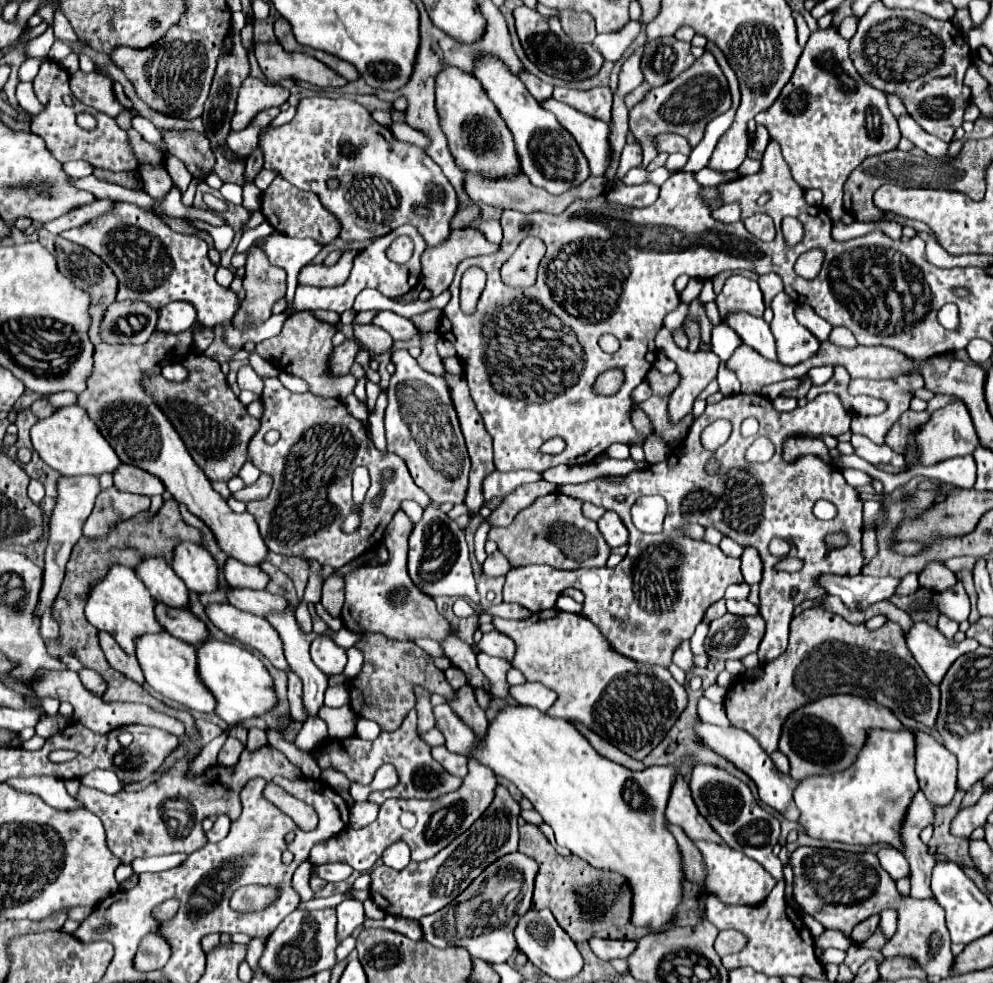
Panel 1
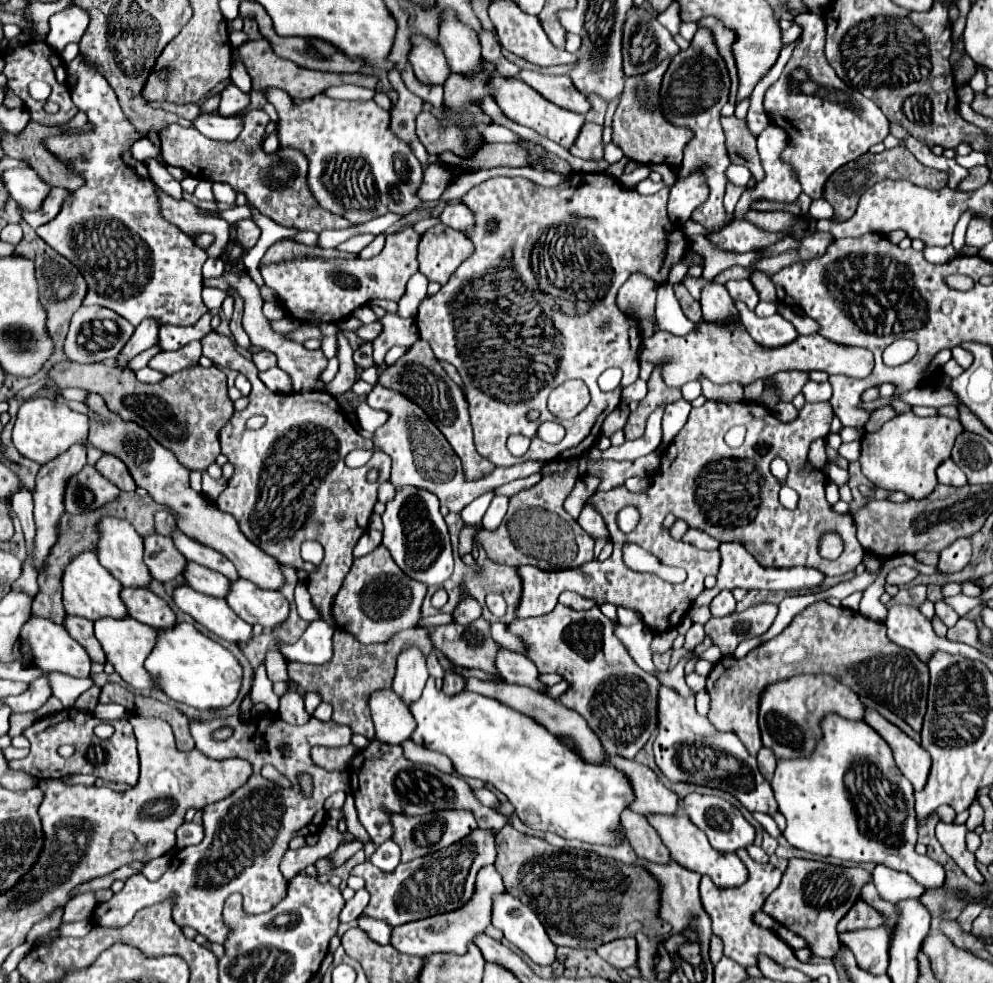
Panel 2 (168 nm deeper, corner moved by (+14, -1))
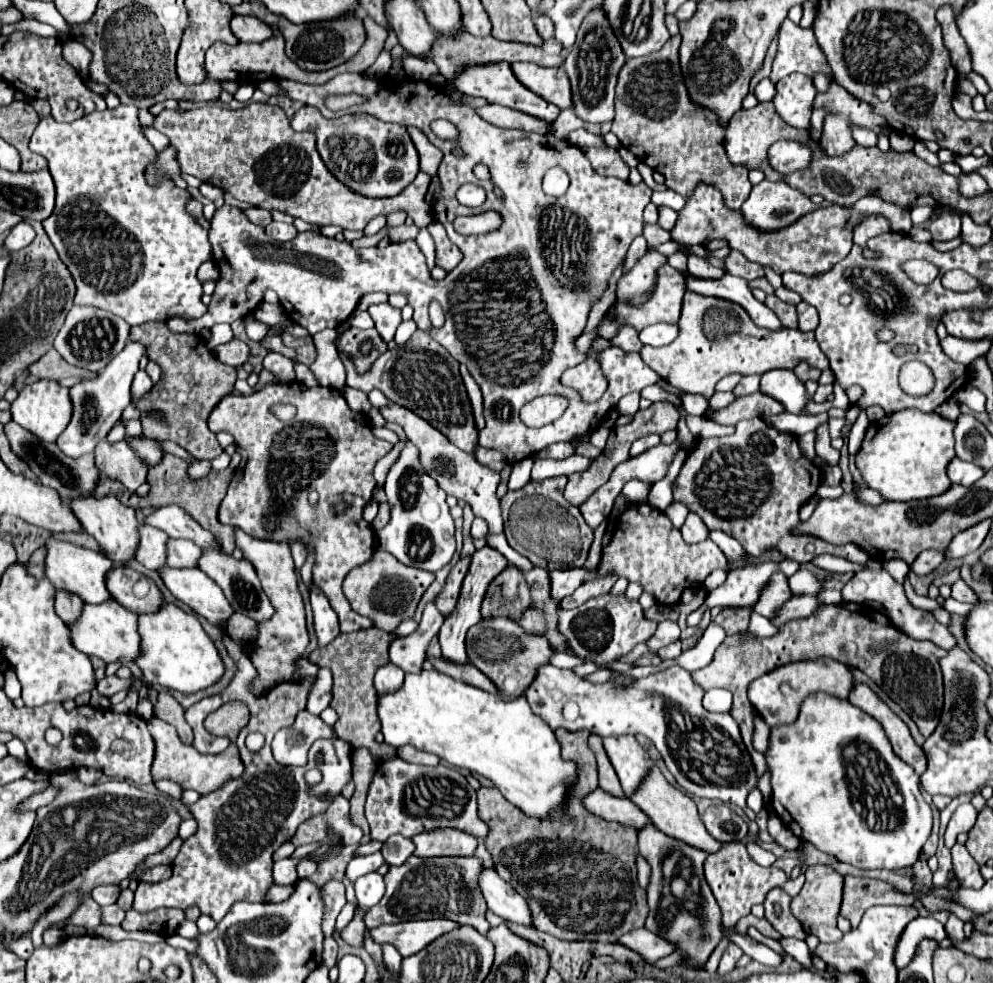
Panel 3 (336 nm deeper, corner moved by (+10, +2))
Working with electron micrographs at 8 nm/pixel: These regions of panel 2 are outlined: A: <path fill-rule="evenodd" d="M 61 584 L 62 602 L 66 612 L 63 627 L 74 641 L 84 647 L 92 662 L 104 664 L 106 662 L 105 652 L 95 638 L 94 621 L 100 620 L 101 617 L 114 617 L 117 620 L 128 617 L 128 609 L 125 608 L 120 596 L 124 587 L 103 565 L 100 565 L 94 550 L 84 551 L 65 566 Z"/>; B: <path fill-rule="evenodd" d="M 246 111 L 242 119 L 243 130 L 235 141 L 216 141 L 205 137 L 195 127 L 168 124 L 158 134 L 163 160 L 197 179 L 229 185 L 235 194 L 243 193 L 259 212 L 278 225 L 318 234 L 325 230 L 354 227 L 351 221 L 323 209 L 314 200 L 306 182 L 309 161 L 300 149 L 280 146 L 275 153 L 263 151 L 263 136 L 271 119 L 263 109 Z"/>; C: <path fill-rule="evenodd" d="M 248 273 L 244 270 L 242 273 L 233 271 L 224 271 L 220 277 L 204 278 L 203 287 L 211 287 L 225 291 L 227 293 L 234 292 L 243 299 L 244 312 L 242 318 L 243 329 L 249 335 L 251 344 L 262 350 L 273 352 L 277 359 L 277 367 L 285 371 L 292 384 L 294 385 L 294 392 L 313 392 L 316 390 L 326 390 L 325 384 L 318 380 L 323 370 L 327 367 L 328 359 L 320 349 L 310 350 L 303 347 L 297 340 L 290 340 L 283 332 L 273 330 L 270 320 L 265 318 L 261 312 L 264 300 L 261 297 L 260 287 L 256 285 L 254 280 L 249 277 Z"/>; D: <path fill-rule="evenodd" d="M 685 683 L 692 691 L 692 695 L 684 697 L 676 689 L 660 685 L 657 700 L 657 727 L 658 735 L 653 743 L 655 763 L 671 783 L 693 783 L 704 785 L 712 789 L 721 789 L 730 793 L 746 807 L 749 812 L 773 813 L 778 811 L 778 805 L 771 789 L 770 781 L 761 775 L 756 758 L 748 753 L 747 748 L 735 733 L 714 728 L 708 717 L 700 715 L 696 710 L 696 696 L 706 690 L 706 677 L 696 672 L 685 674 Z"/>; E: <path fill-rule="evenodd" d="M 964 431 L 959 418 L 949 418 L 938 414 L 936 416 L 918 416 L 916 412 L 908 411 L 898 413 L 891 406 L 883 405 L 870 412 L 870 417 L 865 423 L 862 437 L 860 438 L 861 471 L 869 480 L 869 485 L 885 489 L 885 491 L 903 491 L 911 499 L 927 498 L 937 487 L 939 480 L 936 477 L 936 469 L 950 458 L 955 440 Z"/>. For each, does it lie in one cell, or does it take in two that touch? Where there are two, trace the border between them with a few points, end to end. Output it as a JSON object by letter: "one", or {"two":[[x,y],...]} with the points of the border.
{"A":{"two":[[66,614],[82,616],[93,622]]},"B":"one","C":"one","D":"one","E":{"two":[[899,413],[889,418],[877,430],[863,432]]}}

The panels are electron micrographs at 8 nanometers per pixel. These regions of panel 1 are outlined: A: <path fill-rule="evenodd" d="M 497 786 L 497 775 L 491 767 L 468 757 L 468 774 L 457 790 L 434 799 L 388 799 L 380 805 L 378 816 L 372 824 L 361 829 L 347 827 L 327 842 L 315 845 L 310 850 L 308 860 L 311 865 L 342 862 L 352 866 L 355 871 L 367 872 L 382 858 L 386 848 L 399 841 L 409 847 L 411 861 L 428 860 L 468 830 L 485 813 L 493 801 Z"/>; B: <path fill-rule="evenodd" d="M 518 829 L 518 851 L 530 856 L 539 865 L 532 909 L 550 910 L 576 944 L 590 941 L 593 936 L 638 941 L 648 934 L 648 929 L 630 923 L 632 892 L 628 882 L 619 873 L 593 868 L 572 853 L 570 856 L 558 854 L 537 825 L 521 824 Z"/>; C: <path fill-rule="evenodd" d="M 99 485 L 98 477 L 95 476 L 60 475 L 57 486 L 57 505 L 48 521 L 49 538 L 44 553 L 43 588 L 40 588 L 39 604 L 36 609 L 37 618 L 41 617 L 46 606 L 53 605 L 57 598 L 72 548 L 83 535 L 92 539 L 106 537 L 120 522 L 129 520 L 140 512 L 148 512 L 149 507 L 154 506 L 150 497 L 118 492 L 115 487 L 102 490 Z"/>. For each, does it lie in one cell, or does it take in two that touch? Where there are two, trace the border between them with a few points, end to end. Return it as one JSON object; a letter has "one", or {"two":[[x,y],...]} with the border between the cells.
{"A":"one","B":"one","C":{"two":[[101,489],[94,500],[90,513],[81,526],[83,534]]}}

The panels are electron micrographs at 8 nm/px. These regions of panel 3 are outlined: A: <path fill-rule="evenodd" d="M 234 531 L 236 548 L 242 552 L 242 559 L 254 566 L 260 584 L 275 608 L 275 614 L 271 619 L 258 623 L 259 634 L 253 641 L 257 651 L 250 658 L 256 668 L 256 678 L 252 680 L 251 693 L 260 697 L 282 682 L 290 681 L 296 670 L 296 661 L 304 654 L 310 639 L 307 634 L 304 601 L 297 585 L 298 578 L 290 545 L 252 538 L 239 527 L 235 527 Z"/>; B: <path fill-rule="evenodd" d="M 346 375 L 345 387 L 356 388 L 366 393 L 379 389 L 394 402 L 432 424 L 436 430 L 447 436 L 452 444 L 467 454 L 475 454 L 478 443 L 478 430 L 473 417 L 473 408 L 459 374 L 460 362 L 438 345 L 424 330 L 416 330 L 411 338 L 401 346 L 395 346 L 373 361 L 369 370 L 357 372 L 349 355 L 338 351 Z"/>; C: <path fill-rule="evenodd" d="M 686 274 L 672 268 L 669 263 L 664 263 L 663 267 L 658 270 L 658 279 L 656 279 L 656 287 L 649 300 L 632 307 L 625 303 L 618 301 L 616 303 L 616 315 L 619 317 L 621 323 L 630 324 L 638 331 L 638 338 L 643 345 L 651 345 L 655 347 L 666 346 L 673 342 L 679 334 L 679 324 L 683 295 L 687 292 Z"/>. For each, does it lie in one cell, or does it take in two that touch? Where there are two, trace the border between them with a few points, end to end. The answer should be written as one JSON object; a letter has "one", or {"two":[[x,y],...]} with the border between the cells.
{"A":"one","B":"one","C":{"two":[[676,323],[660,321],[647,325],[638,331]]}}

